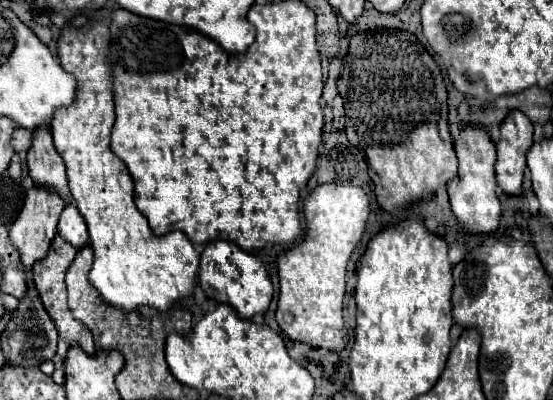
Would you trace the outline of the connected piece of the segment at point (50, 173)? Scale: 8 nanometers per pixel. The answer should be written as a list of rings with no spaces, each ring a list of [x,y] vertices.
[[[43,123],[33,131],[33,145],[27,151],[27,167],[35,185],[57,191],[69,203],[65,163],[53,145],[49,123]]]

